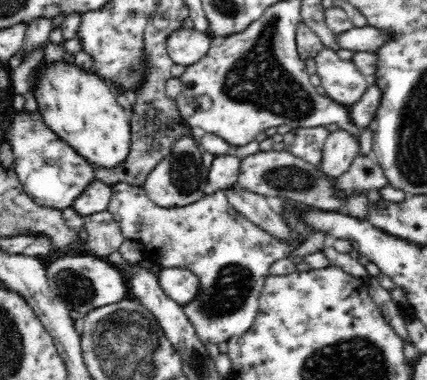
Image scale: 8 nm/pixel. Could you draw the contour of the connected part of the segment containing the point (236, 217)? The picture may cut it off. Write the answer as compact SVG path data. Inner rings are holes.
M115 183L110 185L111 201L107 210L117 218L125 239L131 239L142 245L144 259L163 268L186 268L196 277L199 277L200 286L195 299L187 305L183 305L183 311L193 324L199 340L203 344L221 343L230 337L245 333L255 321L258 301L261 290L265 286L269 274L269 267L278 259L289 257L288 255L297 249L311 235L315 233L312 227L308 227L301 215L305 213L305 206L285 200L282 205L282 217L289 224L289 228L295 232L293 243L285 243L275 239L269 232L261 229L252 221L247 220L241 213L230 209L223 201L219 193L206 194L200 201L185 207L165 209L157 206L147 194L145 189L131 186L127 183Z

